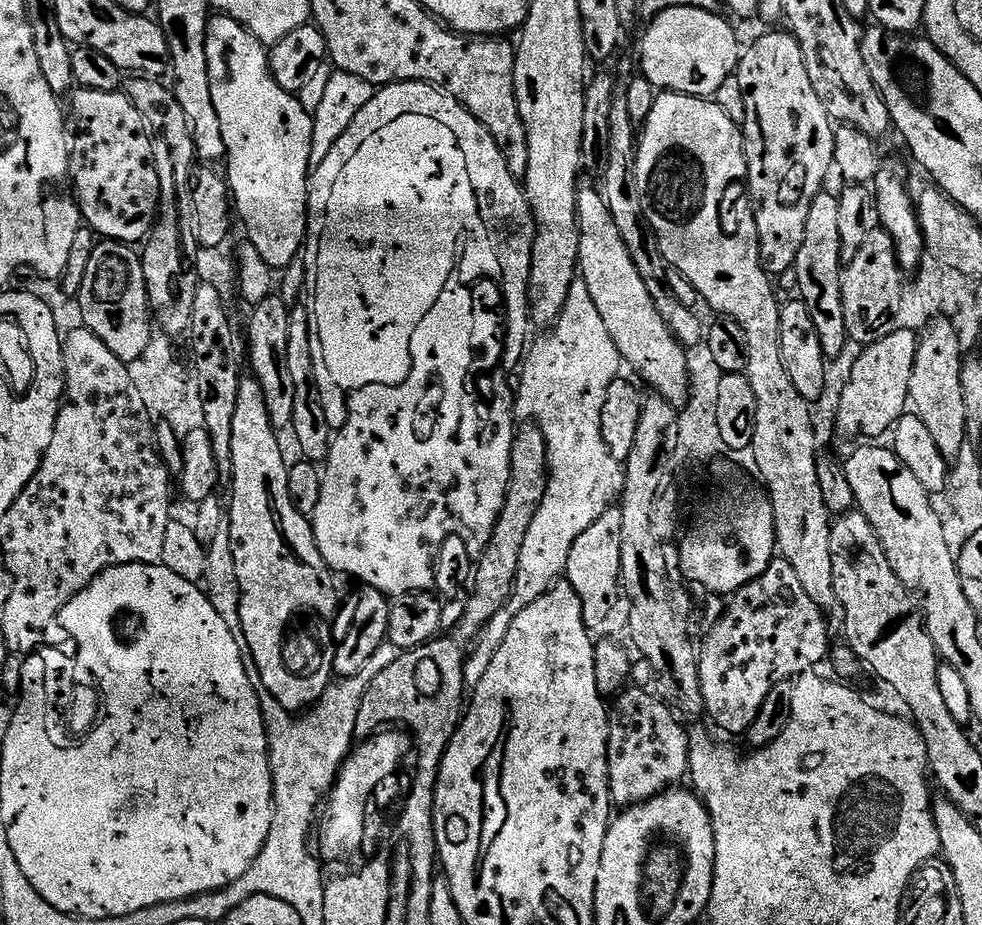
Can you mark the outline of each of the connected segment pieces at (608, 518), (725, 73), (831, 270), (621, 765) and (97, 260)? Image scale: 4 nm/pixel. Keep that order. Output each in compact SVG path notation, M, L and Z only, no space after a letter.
M613 506L590 526L590 530L582 530L578 534L578 542L570 546L566 583L574 586L578 598L582 602L582 618L584 625L590 630L597 630L612 616L616 603L622 600L622 514L619 507Z
M675 8L658 14L647 25L644 41L640 44L639 71L652 87L665 92L680 92L684 96L715 97L722 82L733 79L736 65L742 55L742 44L736 41L736 32L723 20L723 15L697 8Z
M825 190L819 192L810 206L810 218L806 218L806 235L802 238L802 250L798 250L794 277L800 287L799 299L810 310L814 326L818 329L818 338L822 341L822 350L829 361L839 359L849 342L845 315L843 313L842 253L838 234L839 195Z
M629 687L627 690L624 690L615 697L614 702L616 705L611 705L609 714L608 714L608 785L610 786L610 794L612 795L612 803L617 809L623 810L625 808L631 808L633 804L645 804L650 798L655 796L661 796L662 793L668 791L670 788L677 787L681 783L680 780L689 775L688 771L688 738L689 733L684 732L682 725L676 721L678 719L677 713L673 711L671 707L664 700L660 698L659 695L653 694L651 691Z
M104 240L97 243L94 254L90 254L90 266L86 278L82 278L82 290L78 297L83 327L102 338L106 346L126 365L133 364L146 351L146 346L154 339L154 317L148 306L148 283L144 273L141 253L135 247L120 244L117 240Z

